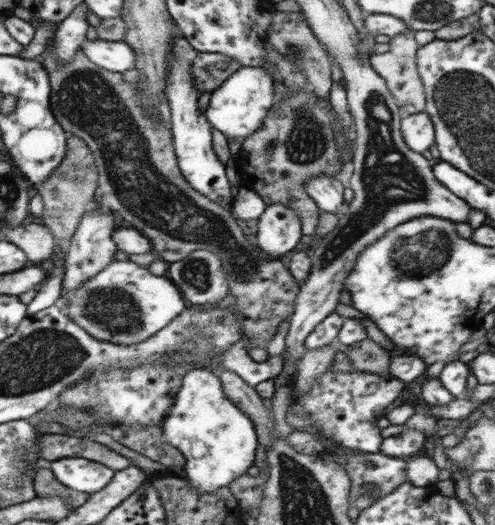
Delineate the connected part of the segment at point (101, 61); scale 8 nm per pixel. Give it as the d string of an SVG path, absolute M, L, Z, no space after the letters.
M102 39L83 40L81 48L85 55L100 68L110 72L126 72L135 68L135 52L124 42L110 42Z

